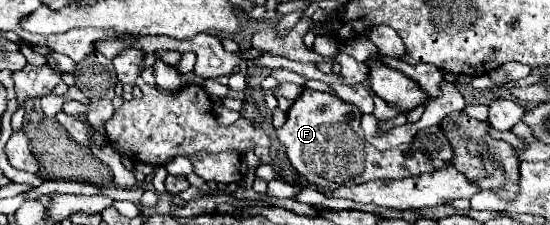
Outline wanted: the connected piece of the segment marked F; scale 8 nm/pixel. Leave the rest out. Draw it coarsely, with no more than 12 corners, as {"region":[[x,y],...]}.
{"region":[[303,88],[275,128],[293,168],[331,190],[433,170],[411,144],[367,144],[361,110]]}

